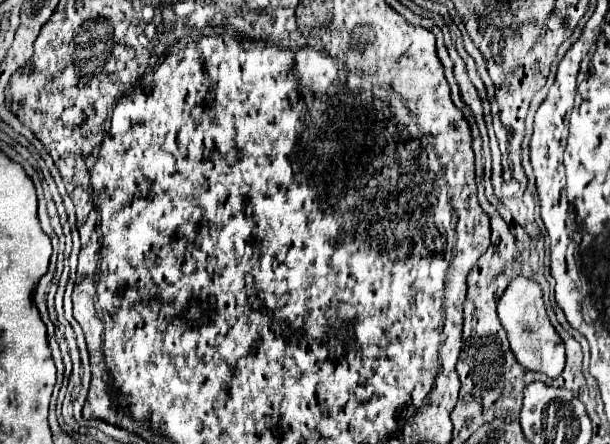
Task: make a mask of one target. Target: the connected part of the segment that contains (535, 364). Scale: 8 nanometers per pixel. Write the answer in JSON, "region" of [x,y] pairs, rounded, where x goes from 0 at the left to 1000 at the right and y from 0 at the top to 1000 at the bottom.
{"region":[[[846,624],[836,633],[833,651],[826,655],[816,682],[816,718],[833,755],[836,786],[856,827],[862,827],[866,836],[892,840],[902,854],[911,854],[925,836],[925,773],[898,723],[889,651],[875,633],[859,624]]]}

